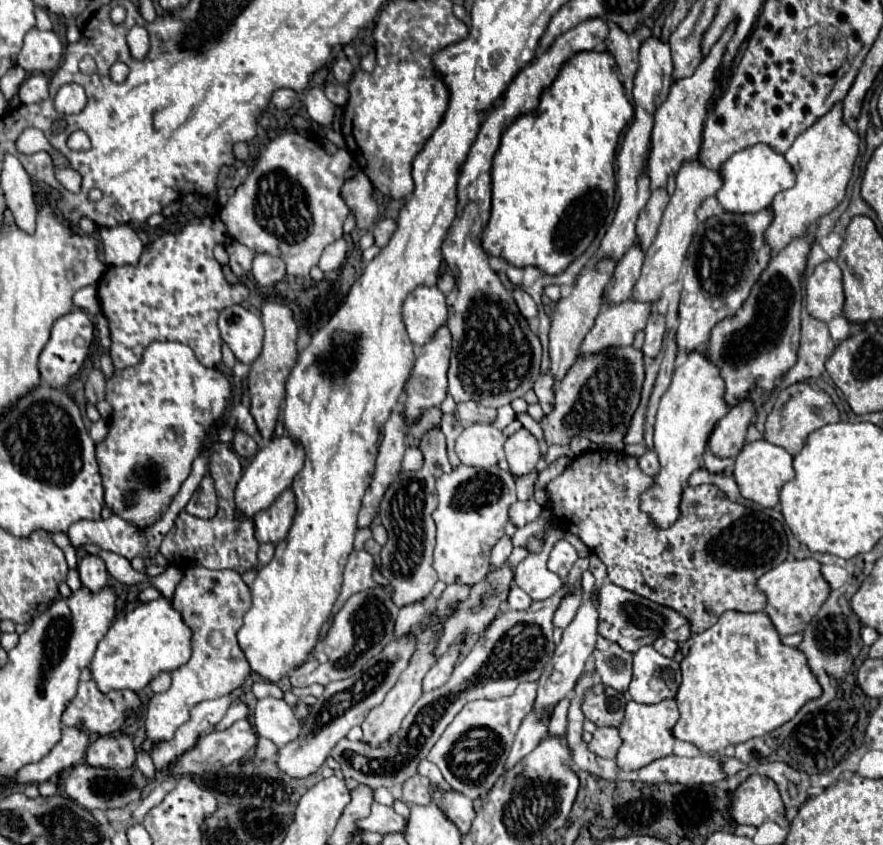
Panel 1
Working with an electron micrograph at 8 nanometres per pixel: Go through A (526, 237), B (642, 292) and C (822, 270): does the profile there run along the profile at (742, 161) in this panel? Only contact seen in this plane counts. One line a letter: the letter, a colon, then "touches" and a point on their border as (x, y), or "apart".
A: apart
B: touches (721, 182)
C: apart

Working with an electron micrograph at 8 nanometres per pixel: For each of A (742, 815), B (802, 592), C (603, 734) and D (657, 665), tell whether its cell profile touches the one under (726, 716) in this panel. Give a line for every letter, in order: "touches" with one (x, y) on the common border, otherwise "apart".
A: apart
B: touches (772, 623)
C: apart
D: touches (680, 680)

